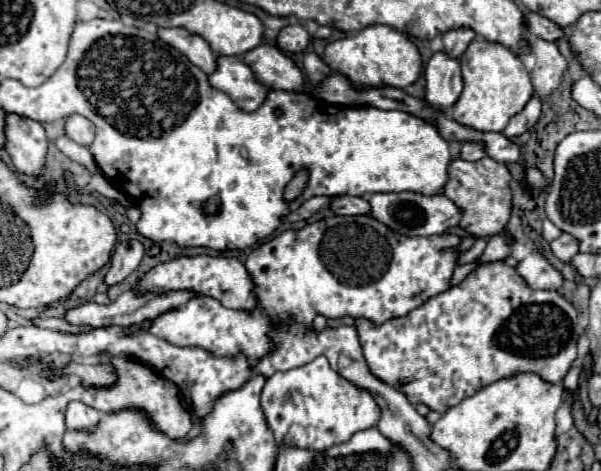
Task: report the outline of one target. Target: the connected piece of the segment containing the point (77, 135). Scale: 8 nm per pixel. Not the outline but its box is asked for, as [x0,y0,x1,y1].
[64,114,94,146]

